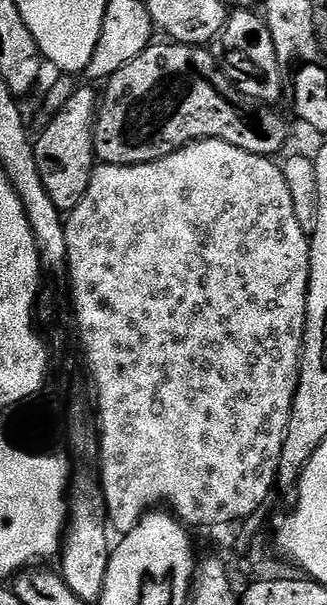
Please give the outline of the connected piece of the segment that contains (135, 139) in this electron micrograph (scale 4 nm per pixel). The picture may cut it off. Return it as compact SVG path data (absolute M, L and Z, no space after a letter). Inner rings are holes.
M149 45L105 83L106 94L104 90L94 123L94 152L99 163L107 166L139 166L175 154L180 148L206 138L224 140L236 148L244 148L244 152L263 156L281 155L286 140L287 119L273 114L270 108L263 108L254 100L245 103L246 110L238 111L233 101L218 92L212 82L193 67L190 54L186 54L186 46L166 45L170 46Z

